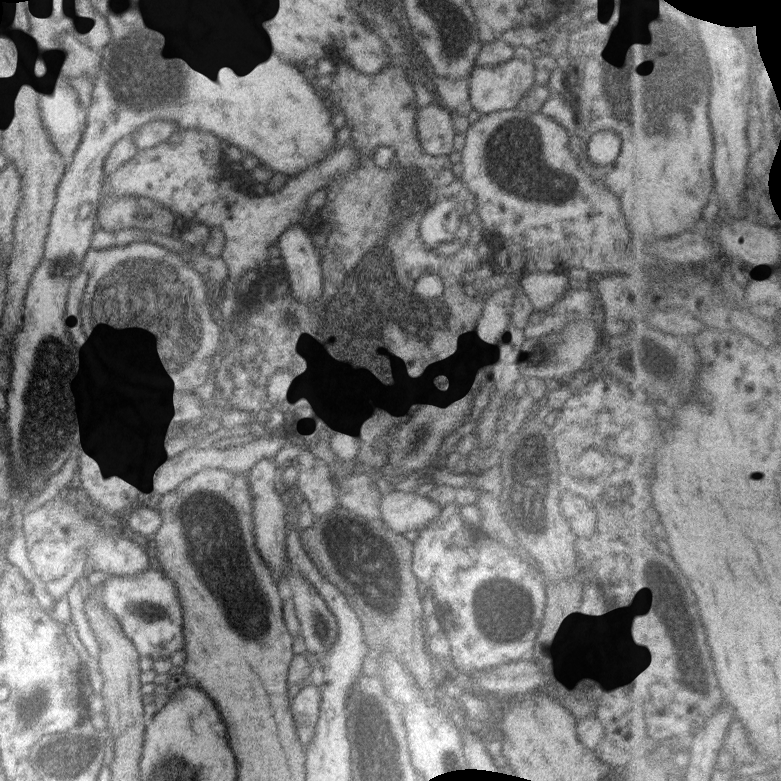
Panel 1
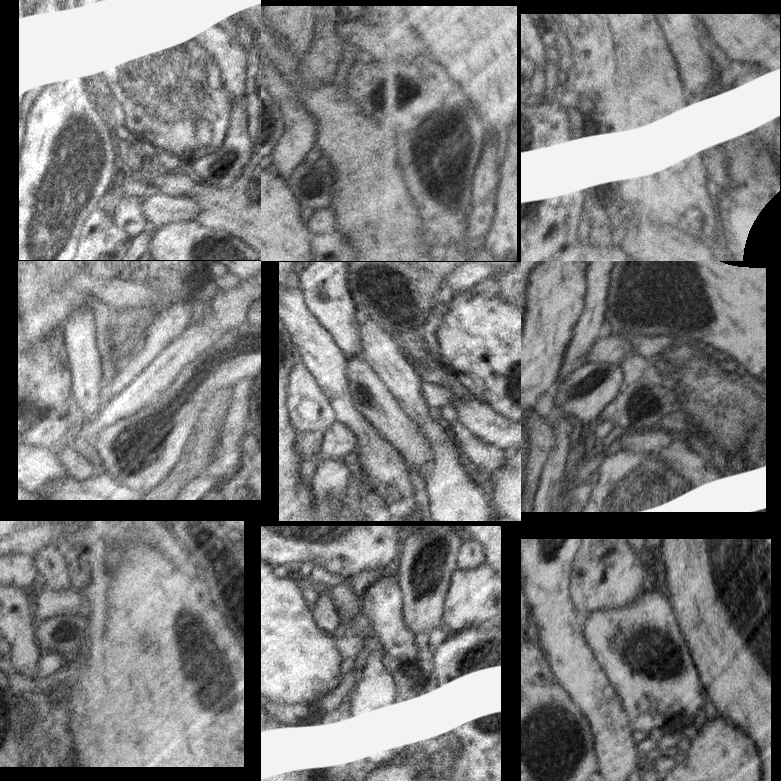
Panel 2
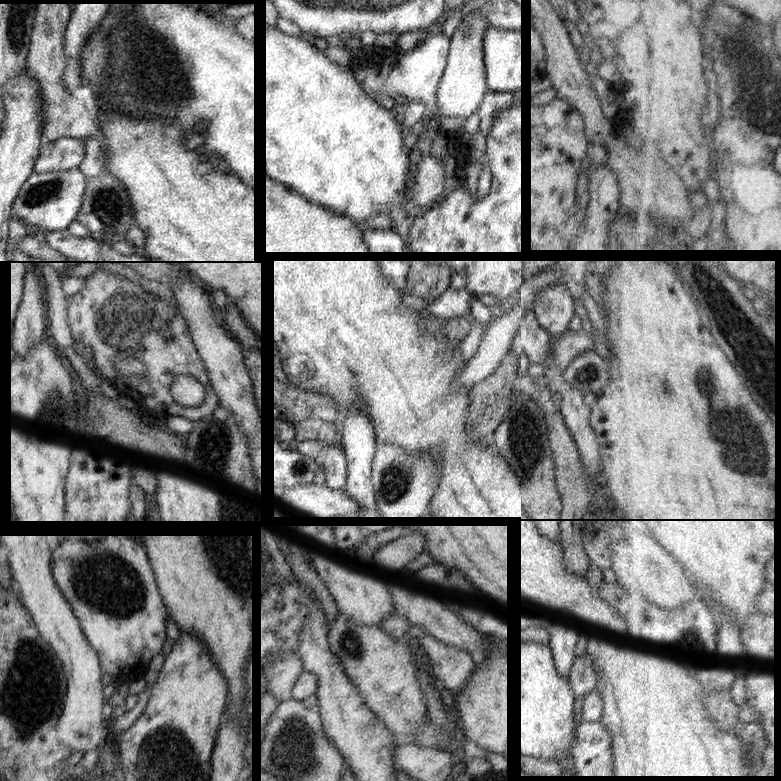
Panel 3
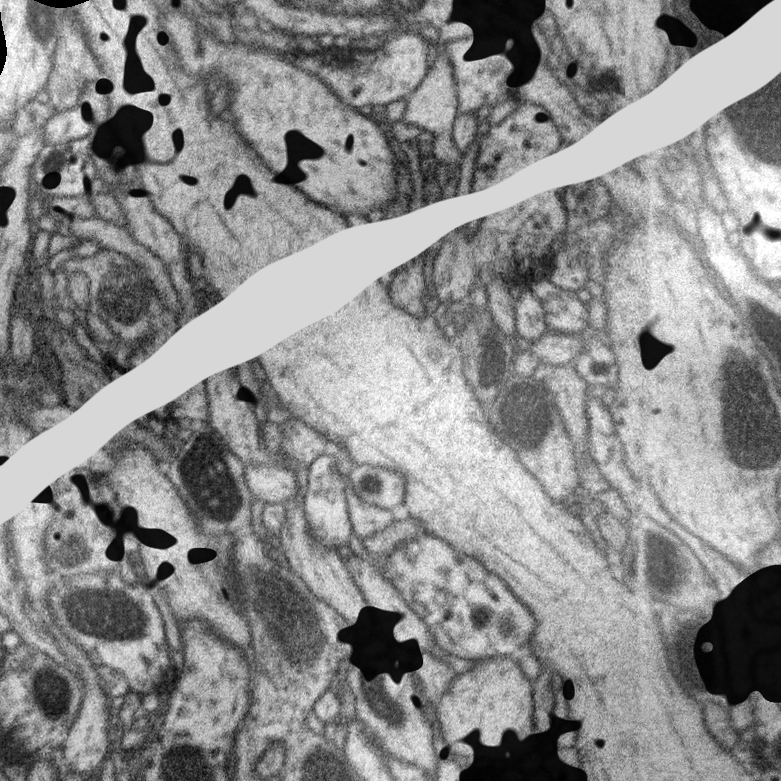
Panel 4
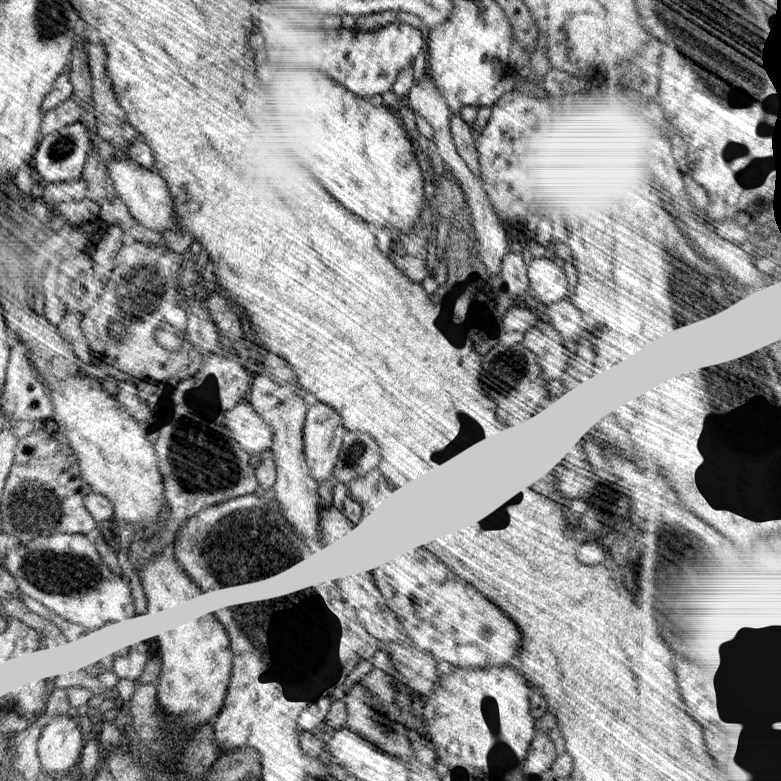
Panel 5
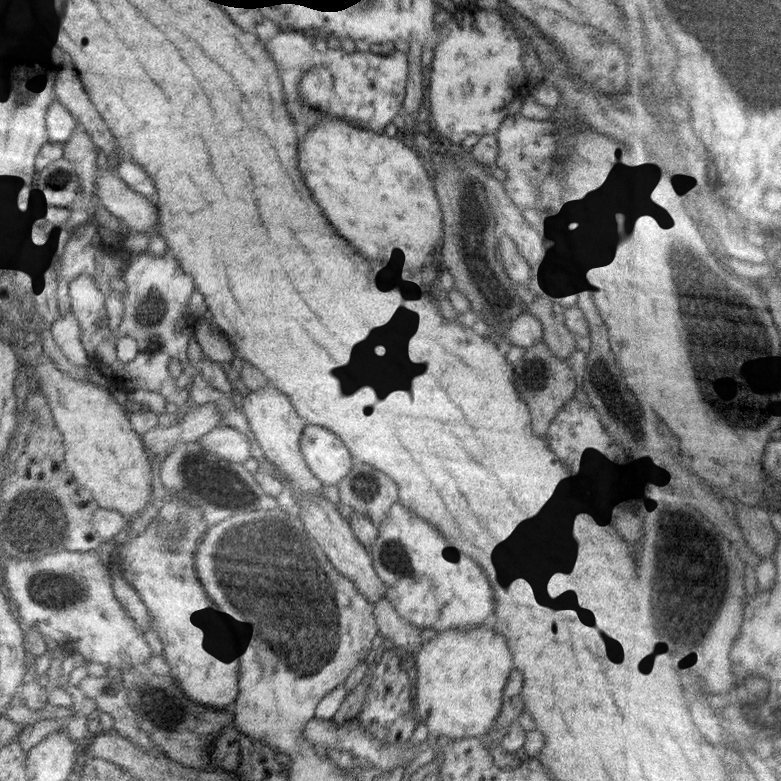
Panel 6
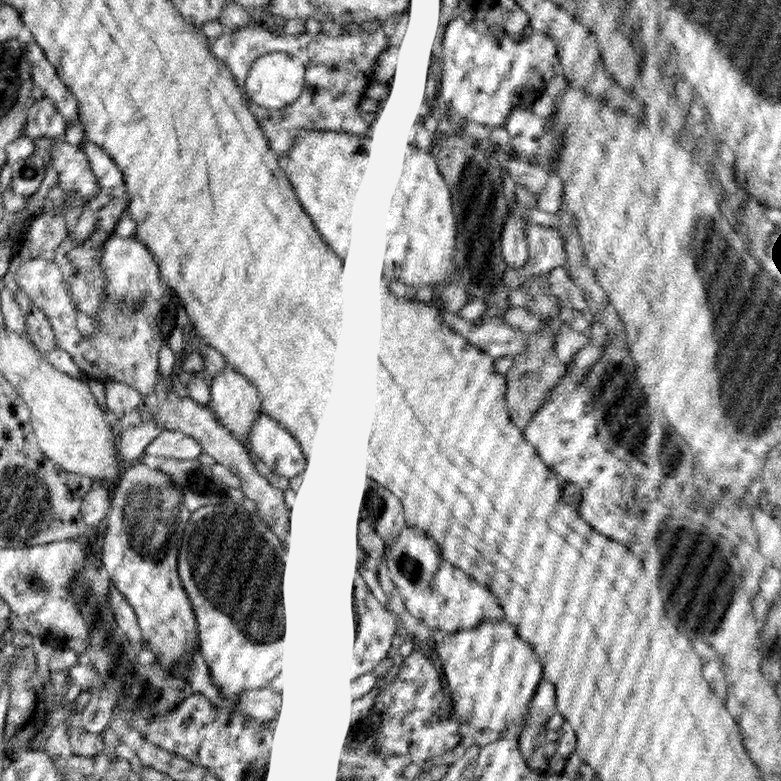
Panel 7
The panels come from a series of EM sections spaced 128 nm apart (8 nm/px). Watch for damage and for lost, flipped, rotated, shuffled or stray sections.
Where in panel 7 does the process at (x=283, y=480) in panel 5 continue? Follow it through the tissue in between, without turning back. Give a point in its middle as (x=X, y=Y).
(x=234, y=401)

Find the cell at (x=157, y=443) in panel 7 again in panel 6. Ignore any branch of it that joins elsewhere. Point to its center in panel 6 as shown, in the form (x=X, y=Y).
(x=226, y=442)

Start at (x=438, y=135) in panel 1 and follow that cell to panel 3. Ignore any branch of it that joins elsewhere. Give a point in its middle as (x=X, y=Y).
(x=417, y=74)

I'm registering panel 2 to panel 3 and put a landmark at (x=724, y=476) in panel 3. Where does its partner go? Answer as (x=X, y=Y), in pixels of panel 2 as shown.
(x=188, y=723)

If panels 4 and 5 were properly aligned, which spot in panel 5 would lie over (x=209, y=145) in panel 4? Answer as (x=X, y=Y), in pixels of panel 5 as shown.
(x=226, y=129)

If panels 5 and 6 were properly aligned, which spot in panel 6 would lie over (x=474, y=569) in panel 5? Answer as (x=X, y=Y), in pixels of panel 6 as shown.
(x=480, y=538)

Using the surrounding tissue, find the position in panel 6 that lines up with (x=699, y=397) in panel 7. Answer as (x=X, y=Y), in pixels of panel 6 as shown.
(x=679, y=382)

